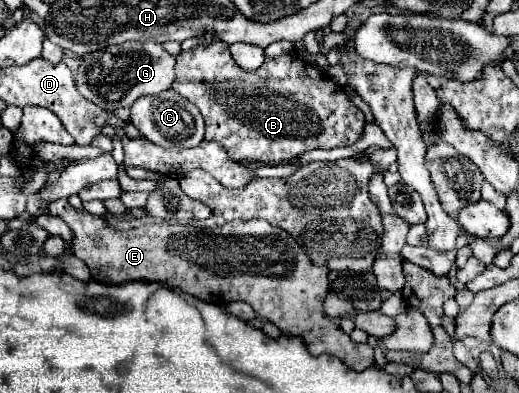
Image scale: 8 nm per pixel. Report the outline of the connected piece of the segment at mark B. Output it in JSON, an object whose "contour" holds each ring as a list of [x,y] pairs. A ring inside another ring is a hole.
{"contour":[[[216,40],[210,46],[196,46],[176,56],[176,80],[172,88],[200,108],[206,122],[204,138],[222,142],[222,146],[238,162],[280,164],[280,162],[290,162],[298,154],[308,150],[348,146],[362,136],[362,130],[366,124],[362,110],[348,100],[344,90],[334,80],[324,78],[318,68],[306,64],[296,54],[266,58],[262,68],[258,68],[256,72],[246,72],[238,68],[234,58],[230,56],[228,44],[222,44],[220,40]],[[232,106],[236,106],[242,112],[242,118],[230,112]]]}

